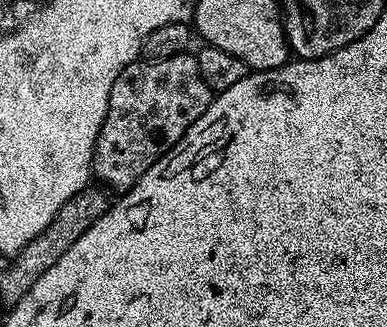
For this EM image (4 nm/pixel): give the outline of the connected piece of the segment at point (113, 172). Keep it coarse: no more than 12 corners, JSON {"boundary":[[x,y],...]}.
{"boundary":[[195,54],[126,65],[93,176],[127,191],[206,113]]}

